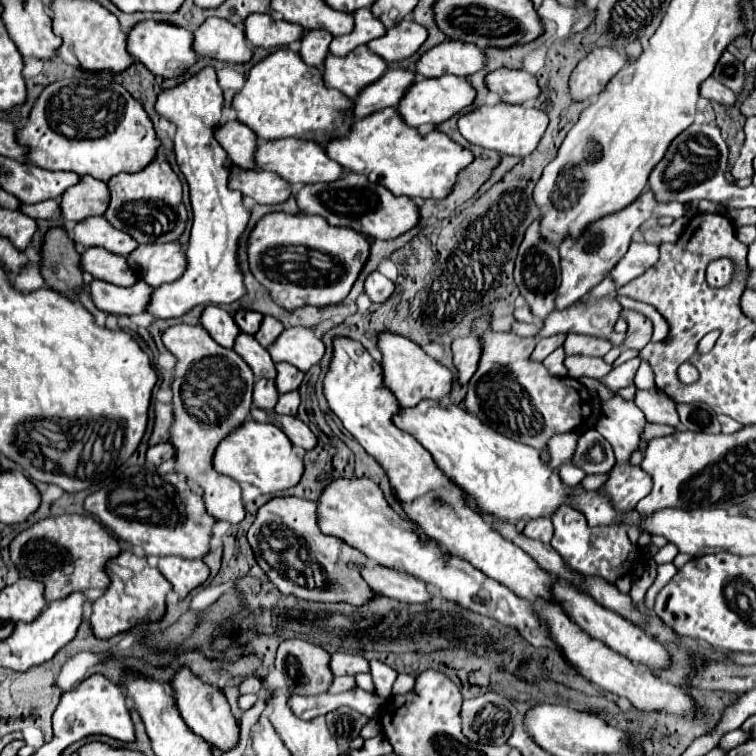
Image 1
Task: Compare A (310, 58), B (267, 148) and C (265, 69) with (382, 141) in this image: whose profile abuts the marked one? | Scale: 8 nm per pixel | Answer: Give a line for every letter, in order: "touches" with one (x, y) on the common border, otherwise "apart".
A: apart
B: touches (334, 160)
C: touches (341, 136)

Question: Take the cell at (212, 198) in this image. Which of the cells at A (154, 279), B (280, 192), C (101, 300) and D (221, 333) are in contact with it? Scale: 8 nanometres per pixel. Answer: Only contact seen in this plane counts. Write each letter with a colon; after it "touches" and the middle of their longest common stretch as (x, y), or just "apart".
A: touches (182, 273)
B: touches (231, 187)
C: touches (150, 299)
D: touches (214, 305)

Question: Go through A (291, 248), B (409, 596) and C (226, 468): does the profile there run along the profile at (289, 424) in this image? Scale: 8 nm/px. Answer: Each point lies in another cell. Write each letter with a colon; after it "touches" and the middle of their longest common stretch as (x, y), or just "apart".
A: apart
B: apart
C: touches (283, 431)

